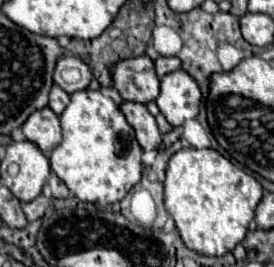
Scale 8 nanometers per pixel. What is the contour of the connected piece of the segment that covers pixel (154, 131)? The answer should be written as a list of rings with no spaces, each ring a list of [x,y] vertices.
[[[121,101],[121,111],[127,117],[127,123],[135,129],[137,141],[145,151],[157,149],[161,145],[161,131],[155,123],[155,117],[147,111],[147,107],[143,103]]]

